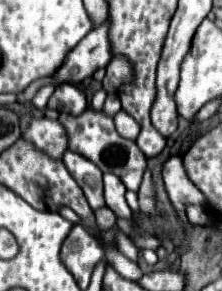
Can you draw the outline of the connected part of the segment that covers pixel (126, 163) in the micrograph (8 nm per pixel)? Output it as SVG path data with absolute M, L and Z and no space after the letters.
M87 106L79 116L61 112L59 120L63 122L63 126L69 134L69 150L89 158L101 172L113 172L115 176L119 176L123 180L123 184L127 186L127 190L133 190L133 192L139 190L143 172L147 168L147 158L137 148L135 140L127 140L127 138L119 136L111 116L107 116L103 110L93 110L91 106Z

